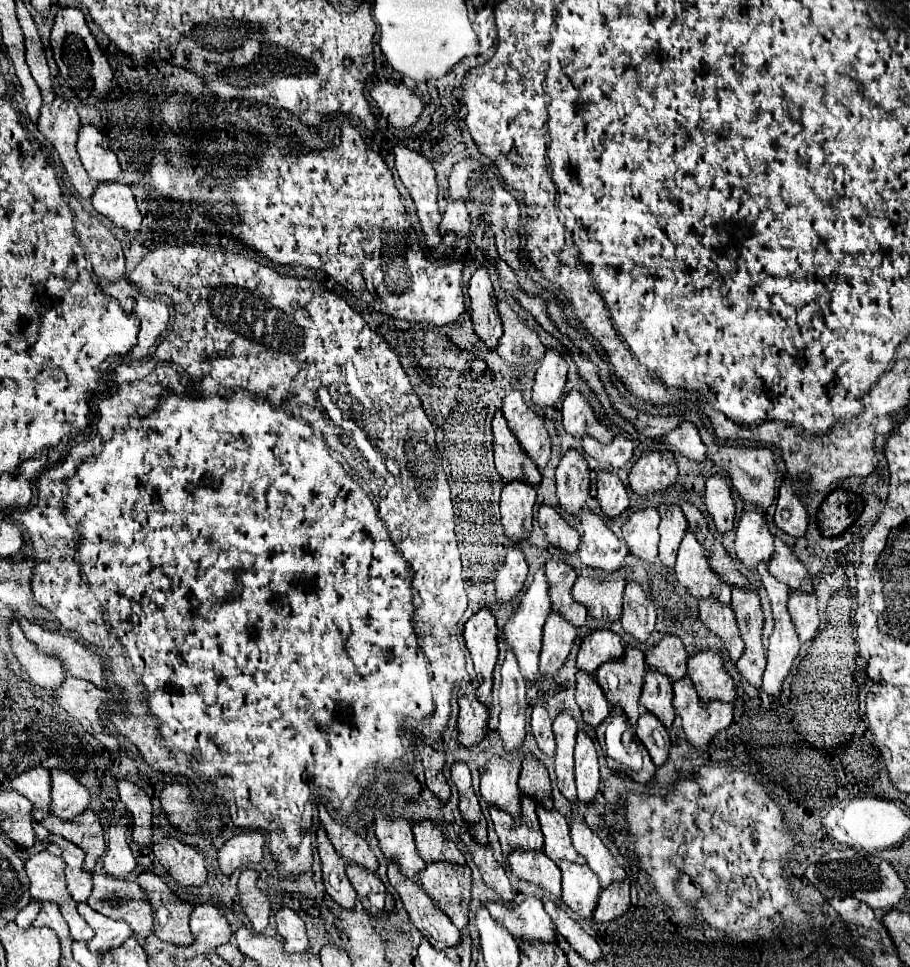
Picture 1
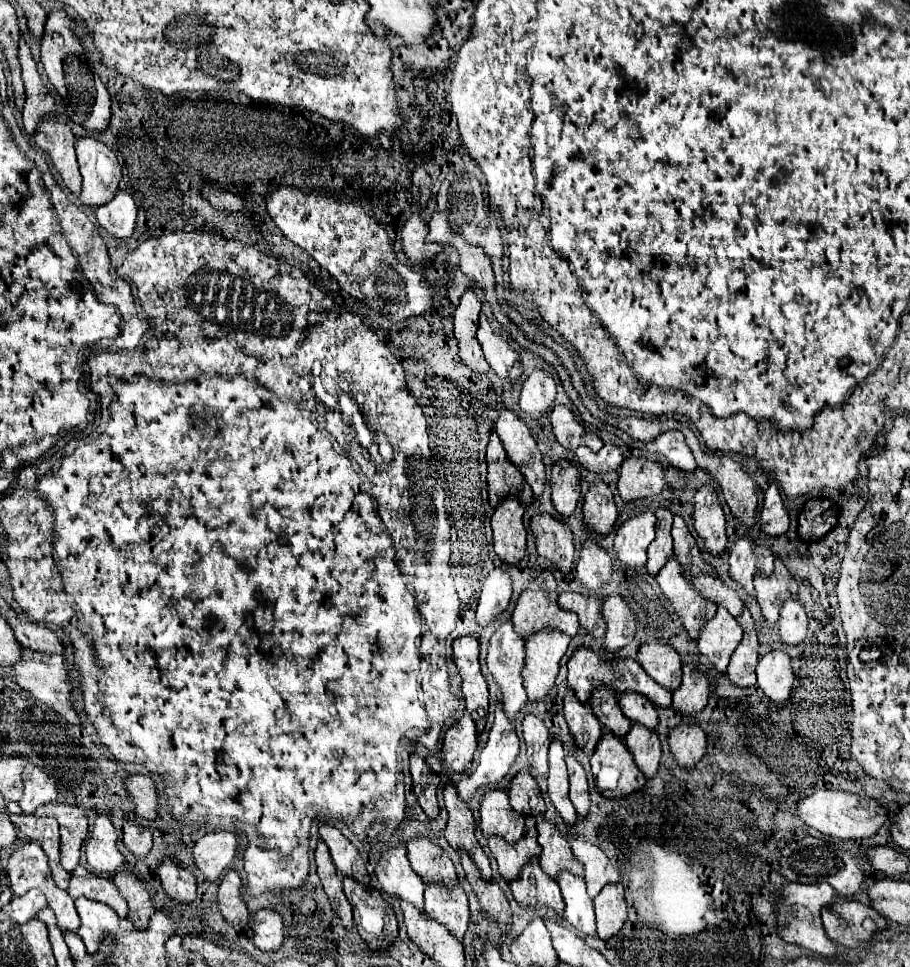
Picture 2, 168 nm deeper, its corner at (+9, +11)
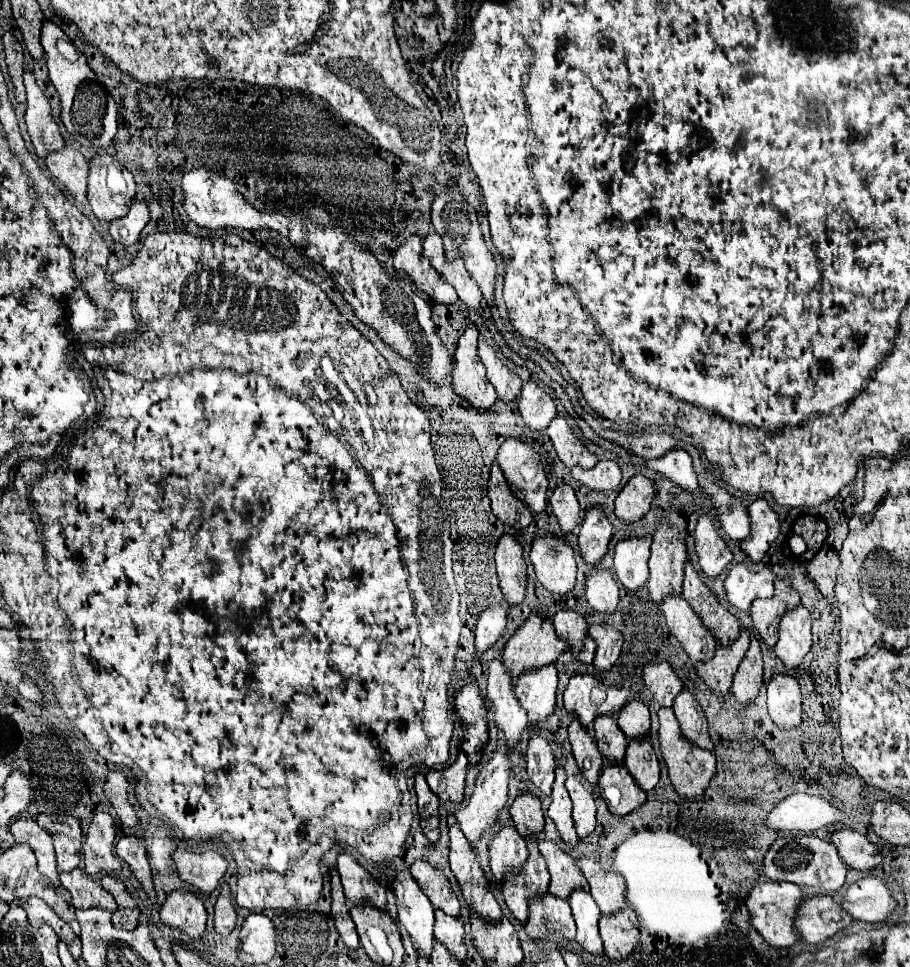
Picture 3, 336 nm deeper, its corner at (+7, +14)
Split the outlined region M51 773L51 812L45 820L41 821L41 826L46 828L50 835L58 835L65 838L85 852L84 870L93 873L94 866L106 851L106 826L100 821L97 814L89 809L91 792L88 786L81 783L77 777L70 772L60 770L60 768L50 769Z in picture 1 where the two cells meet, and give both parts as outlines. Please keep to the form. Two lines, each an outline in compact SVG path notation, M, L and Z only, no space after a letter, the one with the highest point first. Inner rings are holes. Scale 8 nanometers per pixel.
M60 768L50 769L51 812L64 820L73 820L89 807L91 792L70 772Z
M87 809L83 810L81 814L77 815L73 820L64 820L55 816L55 814L49 815L45 820L41 821L41 826L46 828L50 835L58 835L62 838L65 838L76 846L79 846L85 852L84 860L84 870L93 873L94 866L100 857L104 856L106 851L106 826L104 822L100 821L100 818L97 817L97 814L93 810Z

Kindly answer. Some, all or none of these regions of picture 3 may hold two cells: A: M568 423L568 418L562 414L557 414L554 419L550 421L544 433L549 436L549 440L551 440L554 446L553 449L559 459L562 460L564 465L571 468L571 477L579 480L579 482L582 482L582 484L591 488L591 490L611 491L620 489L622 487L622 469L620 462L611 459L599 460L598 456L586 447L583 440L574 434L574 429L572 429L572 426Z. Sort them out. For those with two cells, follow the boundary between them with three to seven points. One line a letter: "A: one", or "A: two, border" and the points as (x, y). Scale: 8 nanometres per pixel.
A: two, border (599, 460), (589, 468), (574, 466), (571, 469)

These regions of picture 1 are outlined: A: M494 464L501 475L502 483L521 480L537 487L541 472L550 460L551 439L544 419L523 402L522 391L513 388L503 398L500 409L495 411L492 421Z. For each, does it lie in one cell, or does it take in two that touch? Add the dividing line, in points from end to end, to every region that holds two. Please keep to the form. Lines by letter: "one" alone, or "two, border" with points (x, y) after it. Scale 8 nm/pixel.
A: two, border (500, 408), (508, 427), (517, 439), (520, 447), (536, 463), (539, 471)

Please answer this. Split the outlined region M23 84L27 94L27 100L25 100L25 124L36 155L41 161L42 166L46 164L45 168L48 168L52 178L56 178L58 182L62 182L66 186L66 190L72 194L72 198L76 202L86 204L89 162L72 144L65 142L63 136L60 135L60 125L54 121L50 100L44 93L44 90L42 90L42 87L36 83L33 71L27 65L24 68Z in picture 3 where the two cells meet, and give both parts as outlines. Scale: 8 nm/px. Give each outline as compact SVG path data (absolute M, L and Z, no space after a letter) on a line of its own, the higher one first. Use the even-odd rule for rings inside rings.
M27 65L24 68L23 84L27 94L25 124L34 151L42 161L47 153L62 149L65 140L60 135L60 125L54 121L48 96L38 86L33 71Z
M65 142L62 149L47 153L41 164L46 164L52 178L62 182L76 202L86 204L89 162L72 144Z

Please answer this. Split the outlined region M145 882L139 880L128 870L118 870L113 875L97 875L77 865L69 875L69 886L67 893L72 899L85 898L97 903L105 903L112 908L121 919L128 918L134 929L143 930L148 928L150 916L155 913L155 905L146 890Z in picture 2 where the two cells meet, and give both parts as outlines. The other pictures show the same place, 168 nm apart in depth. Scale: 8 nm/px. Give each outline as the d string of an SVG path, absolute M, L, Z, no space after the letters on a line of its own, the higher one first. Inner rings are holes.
M77 865L69 875L69 886L67 893L72 899L85 898L97 903L105 903L112 908L121 919L127 918L129 909L125 899L113 886L110 876L97 875Z
M118 870L110 878L121 898L125 899L129 909L127 918L134 929L147 929L150 916L155 913L156 908L146 890L146 883L128 870Z

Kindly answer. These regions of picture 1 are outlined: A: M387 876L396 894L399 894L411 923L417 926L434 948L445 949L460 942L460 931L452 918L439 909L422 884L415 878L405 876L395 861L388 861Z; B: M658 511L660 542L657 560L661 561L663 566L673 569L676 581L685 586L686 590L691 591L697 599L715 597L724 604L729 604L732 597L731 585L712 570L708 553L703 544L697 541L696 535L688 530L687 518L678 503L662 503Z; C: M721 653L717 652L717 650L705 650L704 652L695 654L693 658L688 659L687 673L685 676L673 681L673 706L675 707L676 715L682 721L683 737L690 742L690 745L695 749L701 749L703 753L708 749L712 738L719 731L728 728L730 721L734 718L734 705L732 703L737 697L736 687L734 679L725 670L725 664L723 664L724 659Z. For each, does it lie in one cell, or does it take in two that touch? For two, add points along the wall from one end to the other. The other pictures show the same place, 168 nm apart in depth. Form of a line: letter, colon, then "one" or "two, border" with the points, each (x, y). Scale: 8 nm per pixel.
A: one
B: two, border (687, 529), (681, 538), (673, 568)
C: two, border (688, 672), (689, 678), (694, 683), (694, 688), (703, 700), (720, 699), (731, 703)

